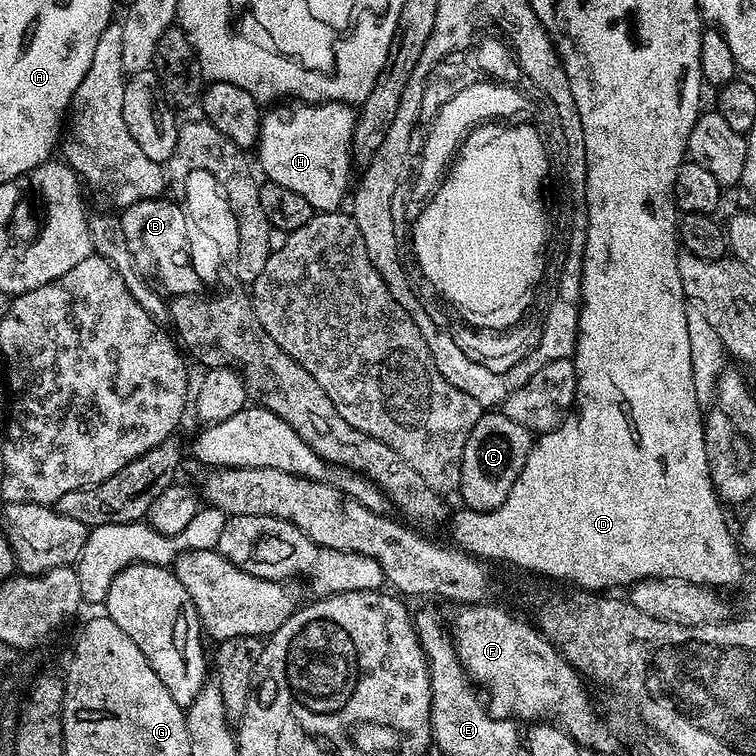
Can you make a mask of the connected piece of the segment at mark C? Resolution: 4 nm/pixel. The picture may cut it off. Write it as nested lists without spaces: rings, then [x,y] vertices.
[[[485,411],[470,430],[470,438],[462,454],[460,486],[458,496],[464,499],[463,507],[474,512],[492,512],[502,502],[514,486],[518,474],[526,466],[526,458],[534,443],[533,433],[527,432],[518,422],[514,422],[503,411]]]

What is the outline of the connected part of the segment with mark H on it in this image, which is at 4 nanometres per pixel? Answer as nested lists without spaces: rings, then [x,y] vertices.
[[[280,102],[269,108],[272,109],[261,115],[260,139],[254,149],[261,170],[268,175],[265,177],[273,184],[286,186],[286,190],[294,190],[294,194],[302,194],[316,212],[337,211],[353,183],[352,135],[356,112],[339,102]]]

